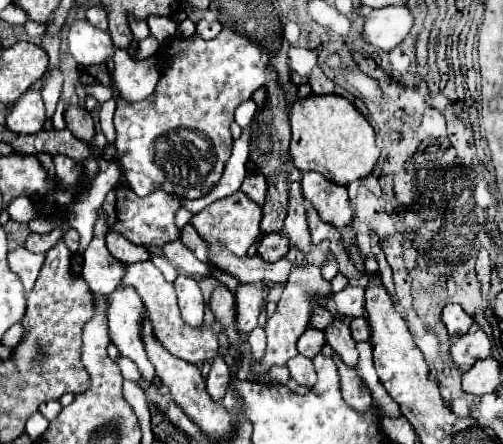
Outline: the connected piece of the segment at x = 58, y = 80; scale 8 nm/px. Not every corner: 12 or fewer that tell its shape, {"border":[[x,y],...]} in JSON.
{"border":[[52,71],[42,89],[46,120],[56,111],[62,73]]}

